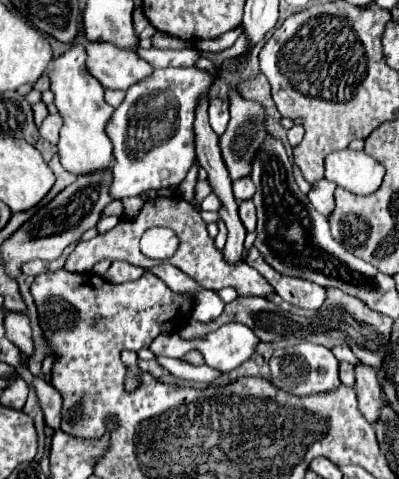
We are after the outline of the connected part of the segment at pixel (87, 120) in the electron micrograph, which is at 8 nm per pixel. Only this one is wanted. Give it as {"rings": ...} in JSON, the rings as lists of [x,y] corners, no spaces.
{"rings":[[[74,44],[74,48],[70,48],[58,60],[52,60],[50,80],[52,80],[50,90],[54,92],[54,104],[58,106],[58,112],[64,118],[58,142],[58,156],[62,166],[76,176],[110,168],[112,142],[108,140],[104,126],[110,120],[114,108],[104,104],[104,88],[86,70],[86,52],[80,44]]]}

